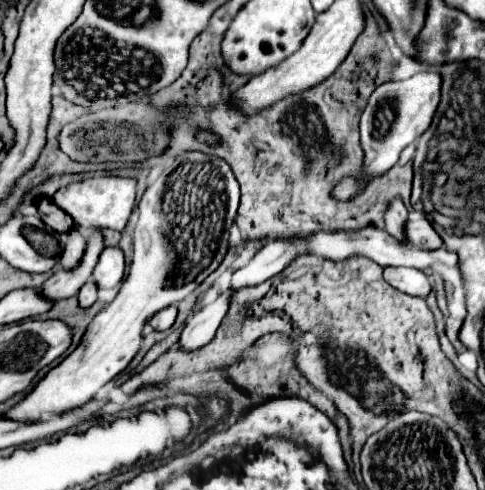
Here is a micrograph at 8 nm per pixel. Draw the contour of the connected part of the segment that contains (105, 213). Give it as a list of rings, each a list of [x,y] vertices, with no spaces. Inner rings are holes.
[[[96,176],[80,182],[72,182],[64,188],[60,188],[52,200],[72,216],[76,224],[82,228],[112,228],[122,230],[132,214],[134,202],[136,202],[136,180],[134,178],[122,178],[122,176]]]

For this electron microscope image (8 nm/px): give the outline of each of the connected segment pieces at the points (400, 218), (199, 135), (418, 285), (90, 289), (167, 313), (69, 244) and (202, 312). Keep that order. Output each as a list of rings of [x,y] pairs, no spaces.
[[[396,196],[388,202],[388,208],[386,208],[386,214],[384,214],[384,220],[386,220],[386,230],[396,236],[400,242],[406,242],[404,240],[404,220],[408,218],[408,210],[406,206],[402,204],[402,200]]]
[[[196,128],[196,130],[194,130],[194,136],[196,136],[196,140],[198,140],[200,144],[210,144],[212,148],[218,148],[218,146],[222,144],[220,134],[216,134],[216,132],[208,130],[208,128]]]
[[[384,268],[384,280],[400,292],[412,296],[426,296],[432,290],[432,282],[428,276],[416,268]]]
[[[88,280],[88,282],[80,288],[78,300],[80,300],[80,306],[90,306],[90,304],[94,304],[94,300],[96,300],[96,284],[94,284],[94,280]]]
[[[168,306],[168,308],[160,310],[160,312],[156,312],[156,314],[148,320],[148,324],[150,324],[154,330],[168,330],[168,328],[174,324],[174,320],[176,320],[176,306]]]
[[[74,224],[74,228],[66,232],[66,244],[60,256],[60,264],[64,268],[72,268],[72,264],[76,264],[76,260],[80,260],[82,254],[84,254],[84,236],[80,234],[80,228]]]
[[[234,290],[222,292],[214,302],[202,306],[194,316],[188,318],[188,324],[186,324],[186,328],[180,336],[180,346],[184,350],[202,348],[204,344],[208,344],[212,340],[212,336],[216,334],[224,314],[230,308],[232,294],[234,294]]]

